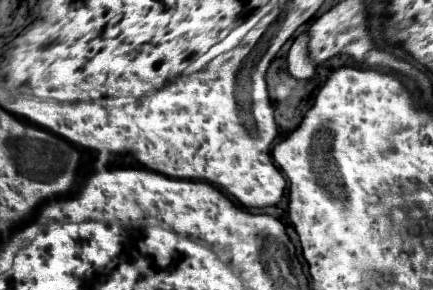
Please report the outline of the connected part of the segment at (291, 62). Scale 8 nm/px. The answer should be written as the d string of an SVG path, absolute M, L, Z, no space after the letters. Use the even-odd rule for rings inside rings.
M304 32L304 34L300 34L300 36L294 40L294 44L292 44L290 52L288 52L288 66L286 66L286 70L288 70L288 74L294 76L296 80L310 80L310 78L316 74L316 66L314 66L314 62L308 58L308 48L306 48L306 44L308 44L308 36L306 36L306 32Z

